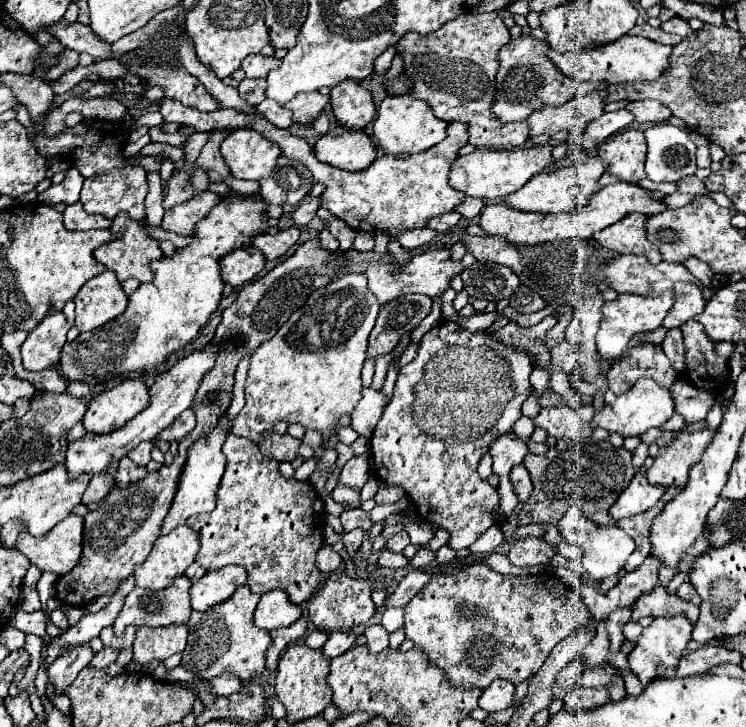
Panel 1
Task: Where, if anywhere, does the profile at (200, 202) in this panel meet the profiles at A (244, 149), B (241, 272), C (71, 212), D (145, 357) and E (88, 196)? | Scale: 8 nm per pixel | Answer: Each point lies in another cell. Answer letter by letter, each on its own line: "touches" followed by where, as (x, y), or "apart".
A: apart
B: apart
C: apart
D: touches (205, 215)
E: touches (174, 232)

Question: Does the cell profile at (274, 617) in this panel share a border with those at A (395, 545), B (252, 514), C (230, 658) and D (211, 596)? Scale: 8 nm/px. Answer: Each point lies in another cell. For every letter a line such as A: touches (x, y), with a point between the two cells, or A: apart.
A: apart
B: touches (285, 594)
C: touches (253, 617)
D: apart

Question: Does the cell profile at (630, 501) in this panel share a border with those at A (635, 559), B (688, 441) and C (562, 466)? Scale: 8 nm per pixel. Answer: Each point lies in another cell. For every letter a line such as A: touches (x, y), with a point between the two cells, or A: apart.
A: touches (640, 512)
B: touches (653, 483)
C: touches (617, 497)

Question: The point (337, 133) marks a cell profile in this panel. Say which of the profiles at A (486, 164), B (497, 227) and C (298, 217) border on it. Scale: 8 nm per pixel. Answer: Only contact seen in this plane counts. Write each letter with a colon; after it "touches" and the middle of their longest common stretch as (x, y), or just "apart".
A: apart
B: apart
C: apart

